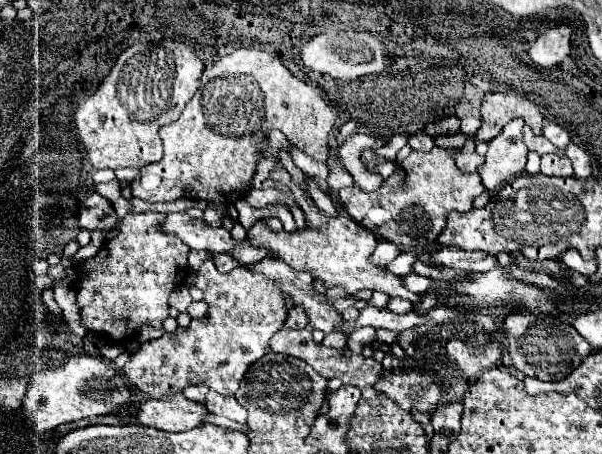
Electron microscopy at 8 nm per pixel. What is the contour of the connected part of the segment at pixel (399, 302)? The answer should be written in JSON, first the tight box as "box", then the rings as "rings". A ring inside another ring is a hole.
{"box":[385,297,413,313],"rings":[[[391,297],[391,299],[389,299],[389,303],[385,305],[385,309],[389,309],[391,313],[405,313],[405,311],[413,309],[413,303],[405,299],[401,299],[401,297]]]}

